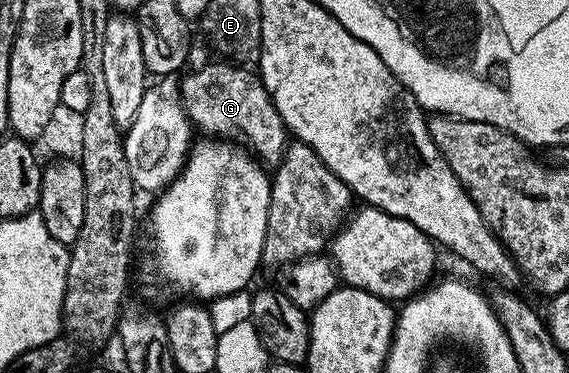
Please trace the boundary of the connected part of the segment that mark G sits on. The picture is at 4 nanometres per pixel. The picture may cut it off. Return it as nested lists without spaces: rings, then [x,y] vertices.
[[[232,63],[217,64],[221,65],[205,65],[198,73],[186,72],[180,78],[185,115],[198,130],[201,128],[205,132],[202,134],[240,143],[252,150],[266,166],[275,167],[285,154],[287,130],[271,95],[252,68]]]

